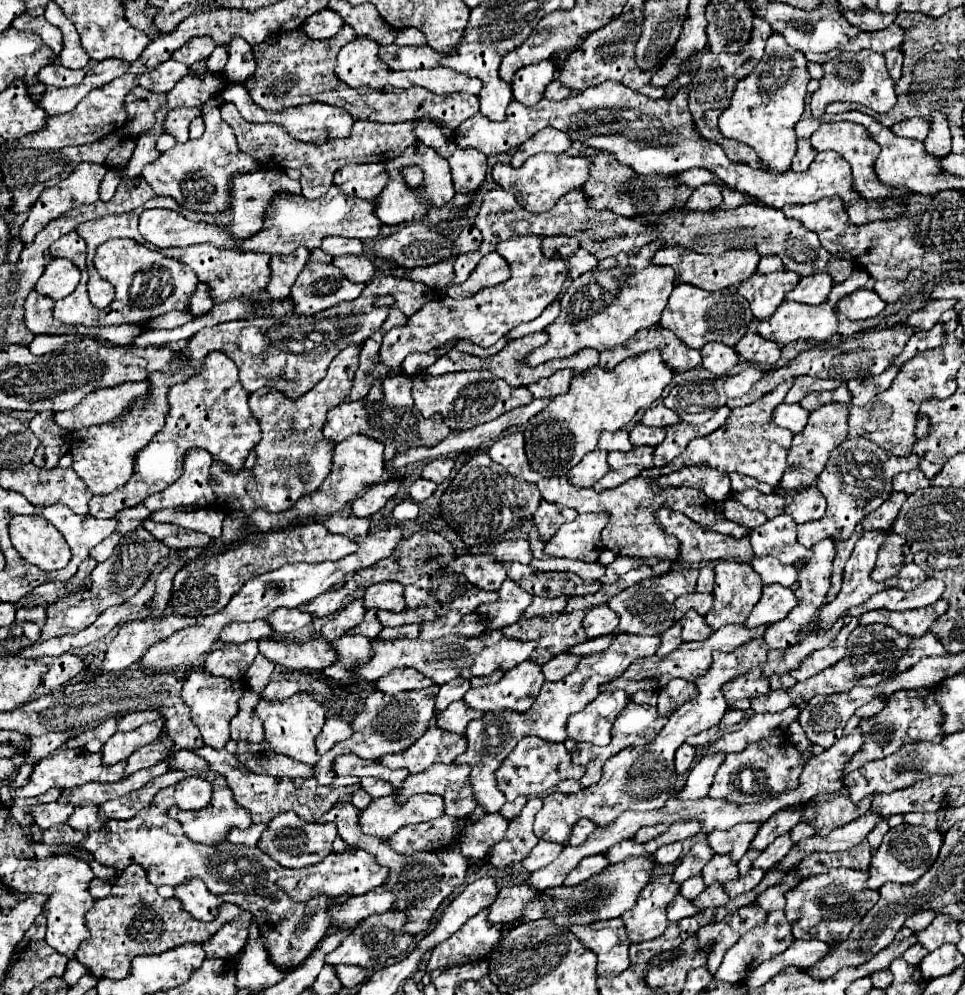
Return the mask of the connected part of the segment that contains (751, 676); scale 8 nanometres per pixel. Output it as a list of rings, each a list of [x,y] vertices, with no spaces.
[[[760,670],[742,674],[742,676],[726,682],[726,686],[724,686],[724,696],[726,696],[728,704],[732,704],[740,698],[756,698],[762,694],[770,694],[770,682],[766,678],[762,678]]]

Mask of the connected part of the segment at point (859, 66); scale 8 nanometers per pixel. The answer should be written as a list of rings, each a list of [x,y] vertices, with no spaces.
[[[872,50],[842,52],[834,60],[822,64],[822,68],[824,68],[824,76],[820,80],[820,88],[810,96],[810,108],[814,118],[820,118],[824,114],[826,104],[830,102],[858,102],[872,108],[874,112],[888,112],[896,102],[894,80],[886,70],[884,56],[878,52]]]

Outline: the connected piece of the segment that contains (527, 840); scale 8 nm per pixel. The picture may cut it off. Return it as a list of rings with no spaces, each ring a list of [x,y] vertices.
[[[530,798],[526,802],[526,806],[522,808],[520,816],[510,822],[504,840],[500,840],[490,852],[488,864],[492,868],[506,868],[508,864],[520,862],[528,854],[528,850],[536,846],[538,838],[532,832],[532,824],[534,824],[534,816],[540,808],[542,808],[542,800]]]

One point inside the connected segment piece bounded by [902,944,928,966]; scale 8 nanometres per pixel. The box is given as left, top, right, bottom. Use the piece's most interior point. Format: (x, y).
(914, 954)

